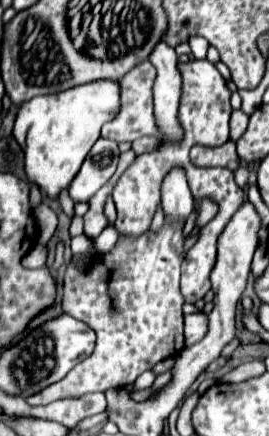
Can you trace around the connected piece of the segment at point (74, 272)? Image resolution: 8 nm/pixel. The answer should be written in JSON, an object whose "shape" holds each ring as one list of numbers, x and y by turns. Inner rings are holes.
{"shape":[[133,150,123,152,117,172,113,174,113,178,89,200,89,210,83,216,85,218,85,236,91,240,91,248,85,254,75,254,71,258,71,262,67,264,65,270,65,278,63,278,63,312,75,316,77,320,83,320,85,324,89,324,95,334,97,334,97,342,95,342,95,350,93,354,83,360,81,364,77,364,63,380,47,386,43,392,37,392,35,396,27,398,29,406,47,406,51,402,57,400,65,400,65,398,81,398,85,394,91,392,99,392,99,390,109,390,109,388,125,388,129,384,135,382,135,378,139,374,143,374,145,370,151,370,157,362,177,356,183,346,183,296,179,292,179,270,181,270,181,262,185,258,185,236,183,236,183,226,185,222,167,222,157,230,147,230,141,236,133,238,127,234,119,234,117,244,113,246,113,250,109,252,99,252,95,242,99,238,99,234,111,226,111,222,105,216,105,202,109,198,109,194,115,188,115,182,121,178,121,174,133,164,133,160,137,158,137,154]]}

